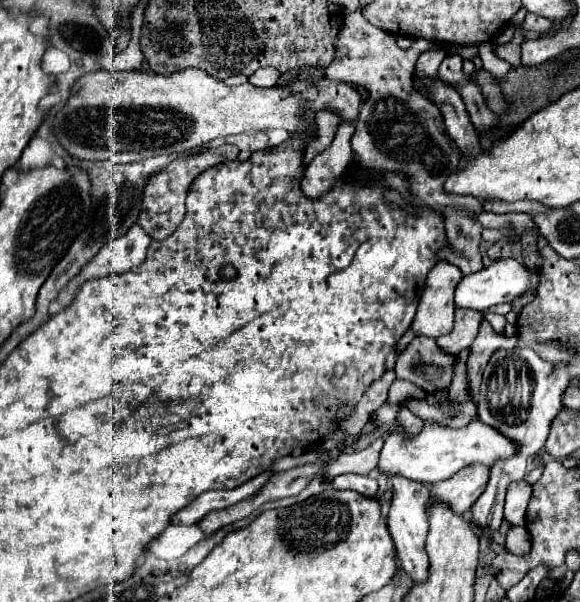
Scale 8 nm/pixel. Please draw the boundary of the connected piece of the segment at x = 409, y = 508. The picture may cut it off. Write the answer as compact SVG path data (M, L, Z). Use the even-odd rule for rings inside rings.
M391 477L393 483L393 501L391 501L391 511L387 517L389 533L395 541L397 549L397 559L405 573L415 581L415 583L425 583L427 571L429 571L429 557L425 551L425 535L427 535L427 505L429 505L429 487L421 485L419 481L409 481L405 477Z

